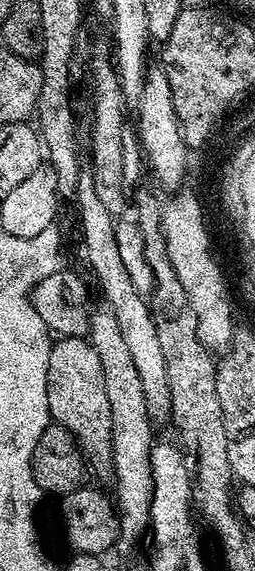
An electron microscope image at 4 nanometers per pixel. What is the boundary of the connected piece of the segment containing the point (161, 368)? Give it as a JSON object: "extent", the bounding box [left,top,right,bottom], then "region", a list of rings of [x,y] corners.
{"extent":[73,158,171,423],"region":[[[83,158],[80,162],[79,180],[73,193],[73,200],[79,214],[79,226],[83,238],[83,252],[85,258],[103,292],[106,302],[115,312],[119,320],[119,330],[127,339],[127,348],[139,372],[139,381],[143,384],[143,396],[147,402],[147,412],[154,423],[170,421],[171,391],[167,384],[166,365],[163,360],[162,349],[159,348],[155,324],[152,323],[152,312],[149,310],[148,301],[136,291],[131,283],[131,276],[120,259],[119,244],[116,243],[116,219],[108,211],[100,197],[96,195],[94,182],[94,166],[92,159]]]}

